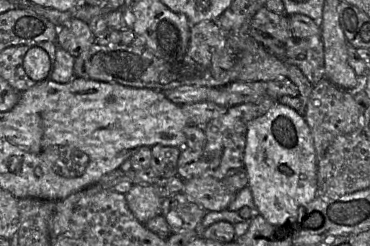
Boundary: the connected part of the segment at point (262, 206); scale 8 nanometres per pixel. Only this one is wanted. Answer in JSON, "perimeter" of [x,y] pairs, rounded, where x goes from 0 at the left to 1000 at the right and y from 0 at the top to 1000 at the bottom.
{"perimeter":[[[746,415],[714,467],[684,488],[665,553],[659,683],[692,870],[741,919],[803,886],[857,801],[857,634],[822,472]]]}

